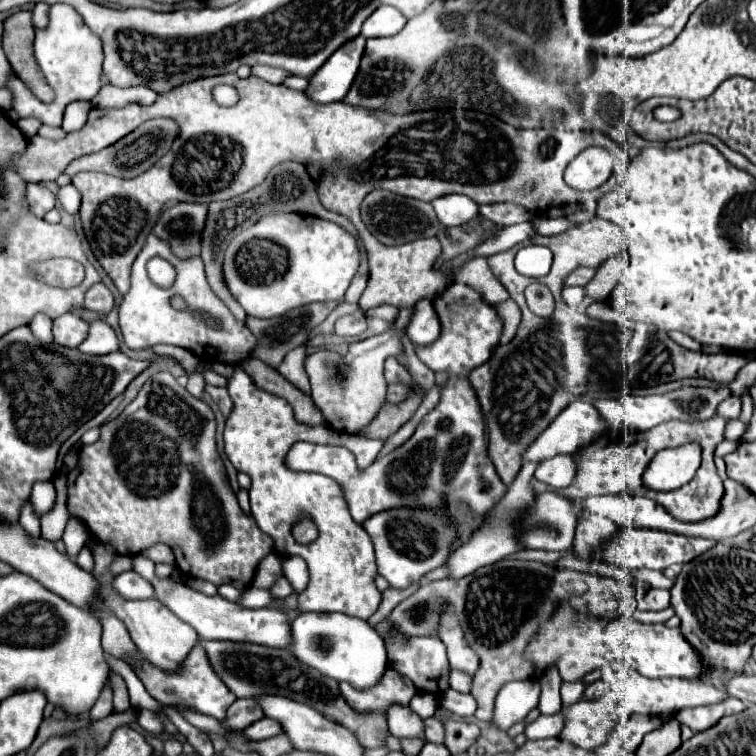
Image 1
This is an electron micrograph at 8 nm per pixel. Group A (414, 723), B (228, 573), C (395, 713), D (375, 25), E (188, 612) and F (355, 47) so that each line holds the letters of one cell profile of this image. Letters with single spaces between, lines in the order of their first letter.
A C
B
D
E
F

